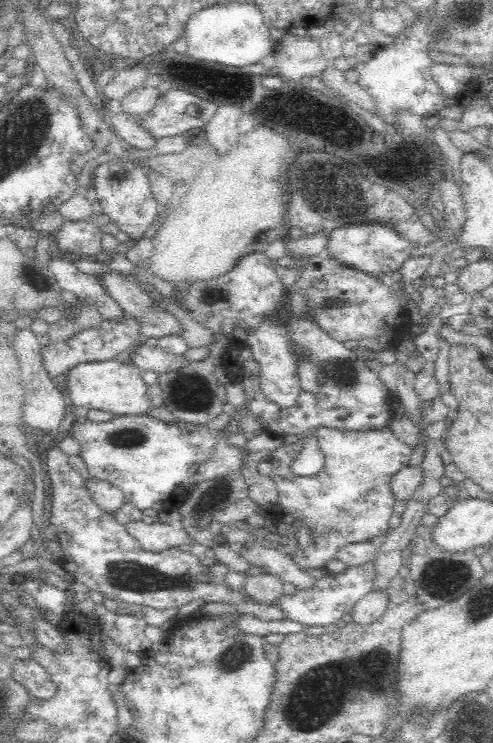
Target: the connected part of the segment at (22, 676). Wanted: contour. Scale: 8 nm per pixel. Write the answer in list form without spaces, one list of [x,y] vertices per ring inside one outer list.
[[[16,657],[9,664],[9,671],[12,680],[28,693],[29,698],[46,699],[54,694],[55,686],[48,680],[43,668],[31,658],[20,660]]]

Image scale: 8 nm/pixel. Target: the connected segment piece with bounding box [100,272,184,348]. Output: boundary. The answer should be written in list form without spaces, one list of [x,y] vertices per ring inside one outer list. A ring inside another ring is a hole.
[[[117,272],[100,275],[106,281],[108,293],[124,308],[126,314],[137,324],[134,346],[140,348],[148,338],[180,336],[184,325],[172,313],[164,310],[151,296],[148,296],[137,282],[128,282]]]

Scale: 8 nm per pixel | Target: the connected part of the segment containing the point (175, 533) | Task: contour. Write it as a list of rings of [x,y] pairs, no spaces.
[[[141,520],[130,521],[125,525],[125,529],[144,552],[161,552],[182,545],[191,546],[195,543],[188,532],[180,529],[178,525],[168,526],[159,522],[146,524]]]

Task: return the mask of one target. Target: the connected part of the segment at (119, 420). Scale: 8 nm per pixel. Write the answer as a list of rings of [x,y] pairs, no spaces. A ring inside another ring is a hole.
[[[115,417],[111,422],[96,423],[88,418],[77,418],[78,422],[72,426],[70,438],[80,445],[80,458],[87,473],[85,476],[92,480],[103,481],[124,493],[126,502],[138,510],[160,509],[160,504],[174,500],[177,488],[186,489],[190,476],[215,454],[217,434],[210,433],[207,426],[192,423],[168,425],[153,417]]]

